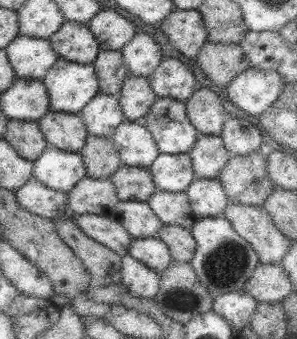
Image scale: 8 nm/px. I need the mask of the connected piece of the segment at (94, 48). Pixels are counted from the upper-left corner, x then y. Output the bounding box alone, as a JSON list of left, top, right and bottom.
[48,21,99,64]

